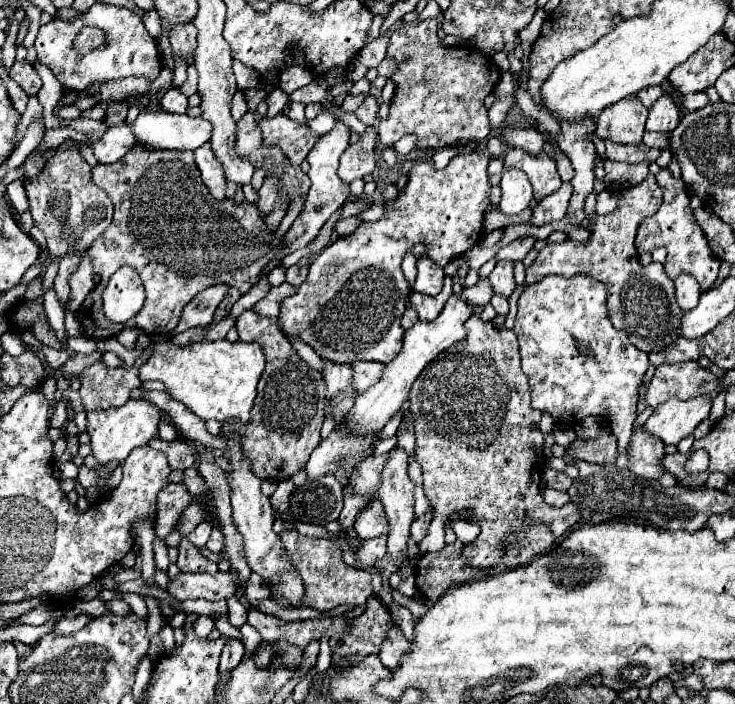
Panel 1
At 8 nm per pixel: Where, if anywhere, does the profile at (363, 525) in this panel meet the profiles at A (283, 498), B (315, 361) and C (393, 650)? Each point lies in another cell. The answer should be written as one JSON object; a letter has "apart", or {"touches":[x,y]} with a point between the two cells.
{"A":"apart","B":"apart","C":"apart"}

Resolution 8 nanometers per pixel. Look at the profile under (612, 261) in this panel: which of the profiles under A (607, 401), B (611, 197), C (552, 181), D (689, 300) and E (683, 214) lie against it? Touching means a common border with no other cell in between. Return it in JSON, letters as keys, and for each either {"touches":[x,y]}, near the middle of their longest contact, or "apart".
{"A":{"touches":[606,304]},"B":{"touches":[615,208]},"C":"apart","D":{"touches":[676,299]},"E":{"touches":[648,216]}}

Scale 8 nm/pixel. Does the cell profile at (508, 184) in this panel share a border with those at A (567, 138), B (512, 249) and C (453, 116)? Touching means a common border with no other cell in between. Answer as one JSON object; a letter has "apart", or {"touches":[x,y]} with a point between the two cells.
{"A":"apart","B":"apart","C":"apart"}

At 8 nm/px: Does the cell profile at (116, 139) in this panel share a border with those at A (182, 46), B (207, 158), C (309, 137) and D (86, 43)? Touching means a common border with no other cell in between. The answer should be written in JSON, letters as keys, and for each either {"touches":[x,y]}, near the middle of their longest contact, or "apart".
{"A":"apart","B":"apart","C":"apart","D":"apart"}

